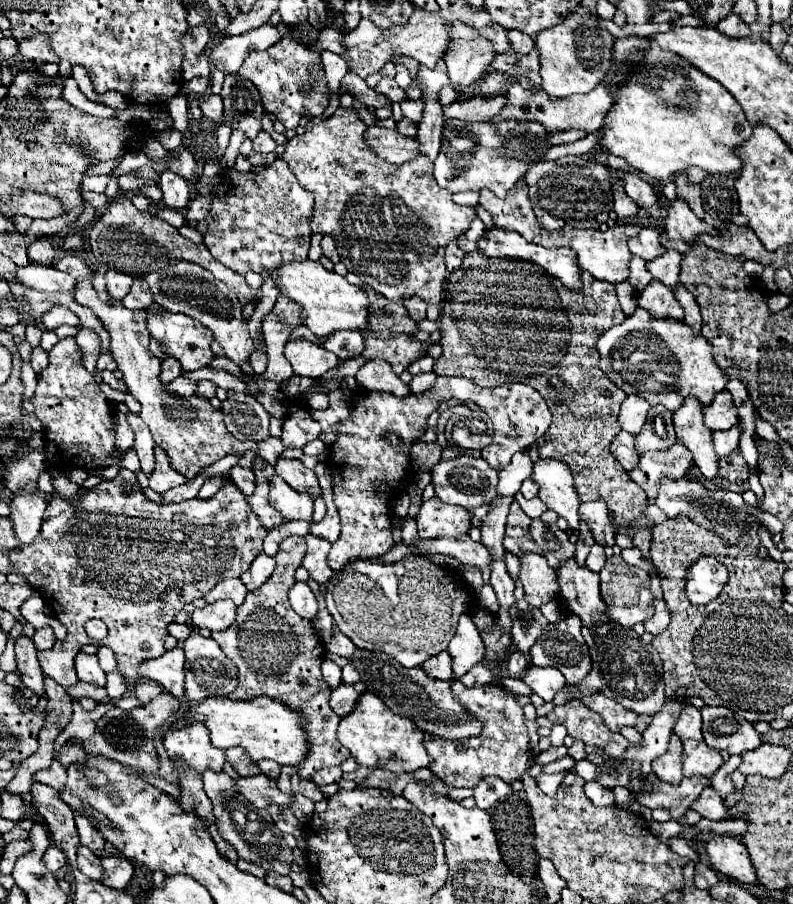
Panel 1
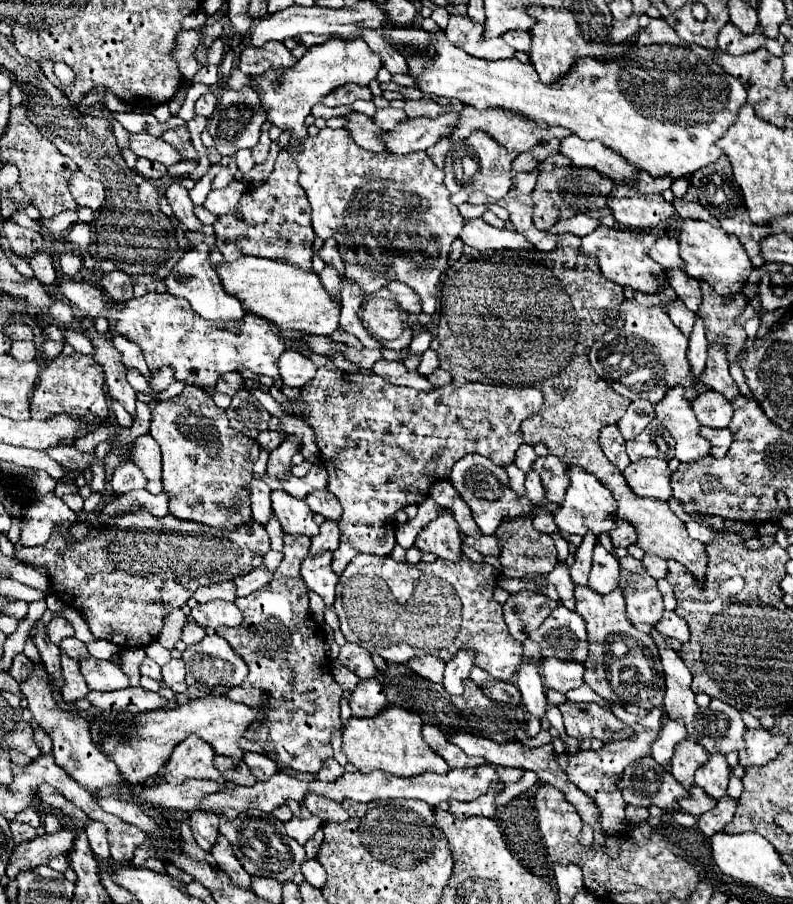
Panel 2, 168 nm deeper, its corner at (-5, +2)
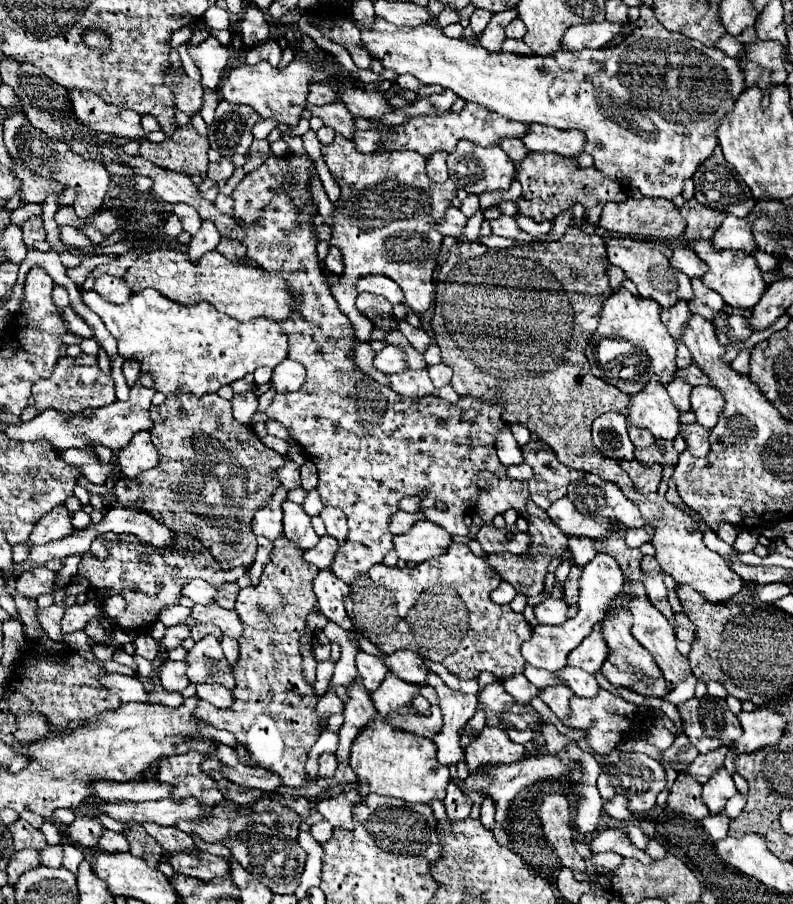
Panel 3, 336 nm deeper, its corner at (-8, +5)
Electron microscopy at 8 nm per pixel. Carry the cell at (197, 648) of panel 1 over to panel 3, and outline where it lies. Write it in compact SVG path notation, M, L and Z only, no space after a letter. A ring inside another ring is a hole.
M204 636L186 654L188 680L192 684L222 684L234 690L232 666L226 660L220 642L214 636Z

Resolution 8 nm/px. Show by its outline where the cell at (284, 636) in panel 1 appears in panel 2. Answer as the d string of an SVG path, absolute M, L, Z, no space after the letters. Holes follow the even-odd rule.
M285 535L283 541L285 541L285 547L283 547L285 557L283 557L281 565L275 569L269 585L251 593L249 597L241 597L235 601L235 605L243 613L241 627L219 627L219 629L215 629L215 633L221 635L223 639L227 639L229 645L249 665L249 675L247 675L245 683L239 689L231 689L227 693L227 697L233 701L251 705L251 707L257 707L265 693L269 693L269 697L271 697L267 721L255 723L245 733L245 737L249 741L257 741L265 749L265 753L275 751L279 755L279 761L277 761L279 767L289 765L291 769L301 771L301 773L317 773L321 769L321 763L325 763L325 759L333 757L331 735L343 727L341 717L339 717L339 699L341 699L343 691L339 685L335 685L335 679L331 675L331 665L327 663L329 657L325 653L325 637L317 637L315 621L309 611L307 585L299 575L299 565L309 555L311 539L305 535Z

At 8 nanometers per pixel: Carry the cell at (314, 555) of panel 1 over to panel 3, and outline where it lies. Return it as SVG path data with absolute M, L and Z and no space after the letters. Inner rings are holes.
M320 570L314 578L314 594L318 598L320 612L338 626L352 630L352 622L344 608L344 596L348 596L348 592L350 586L338 580L330 570Z

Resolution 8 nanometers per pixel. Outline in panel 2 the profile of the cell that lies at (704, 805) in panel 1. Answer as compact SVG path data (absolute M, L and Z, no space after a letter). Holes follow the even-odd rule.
M693 785L693 787L689 789L689 797L679 799L679 807L681 807L683 811L695 815L695 817L699 817L699 815L711 811L711 809L715 807L715 803L717 803L717 801L715 801L715 799L709 799L709 795L705 795L705 791L701 791L701 787L697 787L697 785Z

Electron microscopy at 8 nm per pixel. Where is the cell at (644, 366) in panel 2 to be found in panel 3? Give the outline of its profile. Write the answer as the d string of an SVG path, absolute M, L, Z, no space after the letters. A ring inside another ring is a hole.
M620 288L602 304L600 324L586 346L586 358L596 378L602 378L626 394L634 394L652 378L664 386L674 378L676 342L662 324L660 306L654 300L634 296L626 288Z

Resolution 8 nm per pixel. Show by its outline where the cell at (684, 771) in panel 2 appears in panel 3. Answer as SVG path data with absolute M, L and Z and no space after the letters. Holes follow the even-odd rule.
M718 748L712 750L708 754L700 754L688 768L690 776L694 776L700 784L706 784L706 780L712 778L712 774L716 770L720 770L720 766L724 766L724 758L728 754L728 748Z

